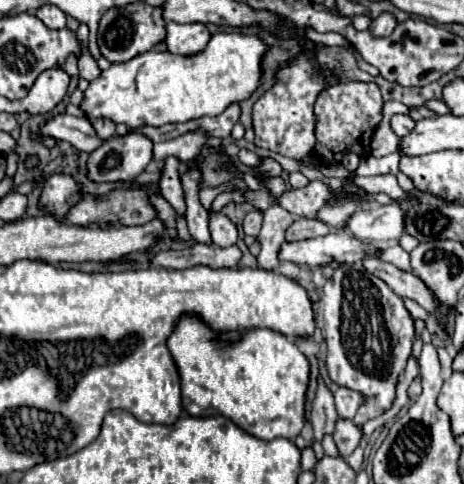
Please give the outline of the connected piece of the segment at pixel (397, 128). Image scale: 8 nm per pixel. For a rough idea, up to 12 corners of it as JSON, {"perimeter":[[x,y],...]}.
{"perimeter":[[393,115],[391,127],[397,137],[415,129],[409,115]]}

